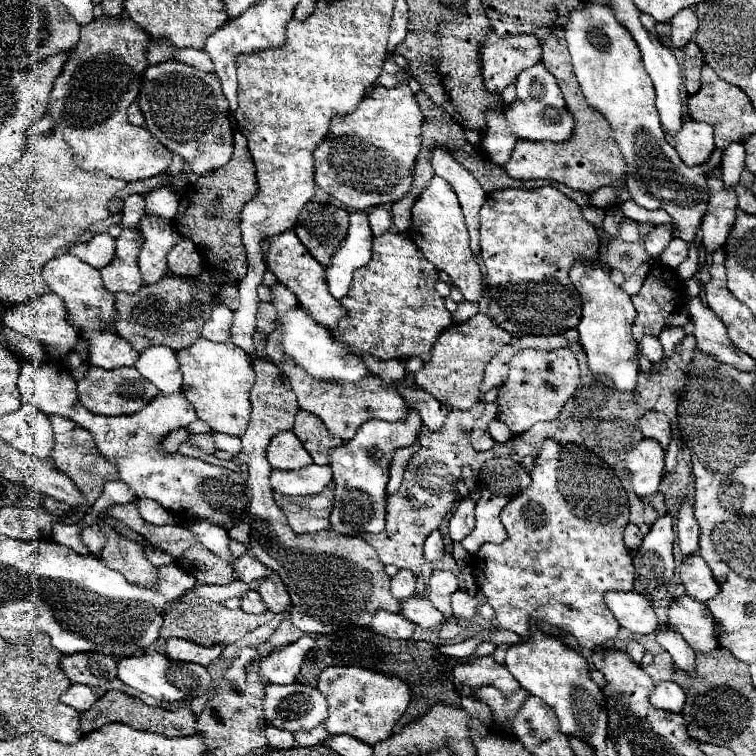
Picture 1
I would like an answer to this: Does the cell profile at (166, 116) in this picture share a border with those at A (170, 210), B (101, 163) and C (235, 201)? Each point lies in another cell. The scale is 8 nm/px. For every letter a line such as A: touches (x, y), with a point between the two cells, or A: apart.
A: apart
B: touches (157, 139)
C: touches (226, 163)

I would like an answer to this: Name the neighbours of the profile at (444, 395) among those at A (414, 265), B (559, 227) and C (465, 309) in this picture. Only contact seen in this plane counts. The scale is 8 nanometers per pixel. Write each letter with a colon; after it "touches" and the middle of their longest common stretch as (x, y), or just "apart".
A: touches (435, 342)
B: touches (498, 325)
C: touches (466, 319)

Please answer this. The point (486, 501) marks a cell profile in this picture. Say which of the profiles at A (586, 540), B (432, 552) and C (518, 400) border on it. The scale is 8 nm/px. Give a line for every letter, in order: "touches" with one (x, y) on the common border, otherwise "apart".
A: touches (501, 520)
B: apart
C: apart

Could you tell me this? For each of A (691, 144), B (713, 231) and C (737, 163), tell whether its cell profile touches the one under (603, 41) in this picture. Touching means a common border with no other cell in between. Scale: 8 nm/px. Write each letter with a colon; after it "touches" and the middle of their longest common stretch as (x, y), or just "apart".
A: touches (681, 157)
B: touches (707, 193)
C: touches (720, 158)

